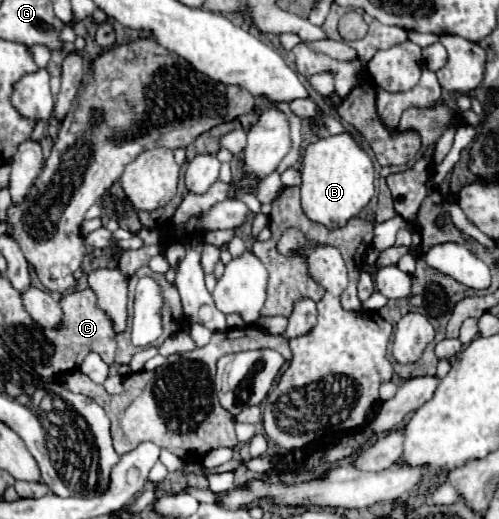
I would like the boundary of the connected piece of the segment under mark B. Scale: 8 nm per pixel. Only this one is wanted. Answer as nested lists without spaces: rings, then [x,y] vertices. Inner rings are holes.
[[[328,135],[320,137],[316,143],[308,145],[304,157],[302,157],[302,211],[306,217],[320,225],[330,225],[328,229],[338,229],[346,225],[352,217],[356,217],[374,197],[374,165],[372,159],[356,145],[356,141],[348,135]]]

